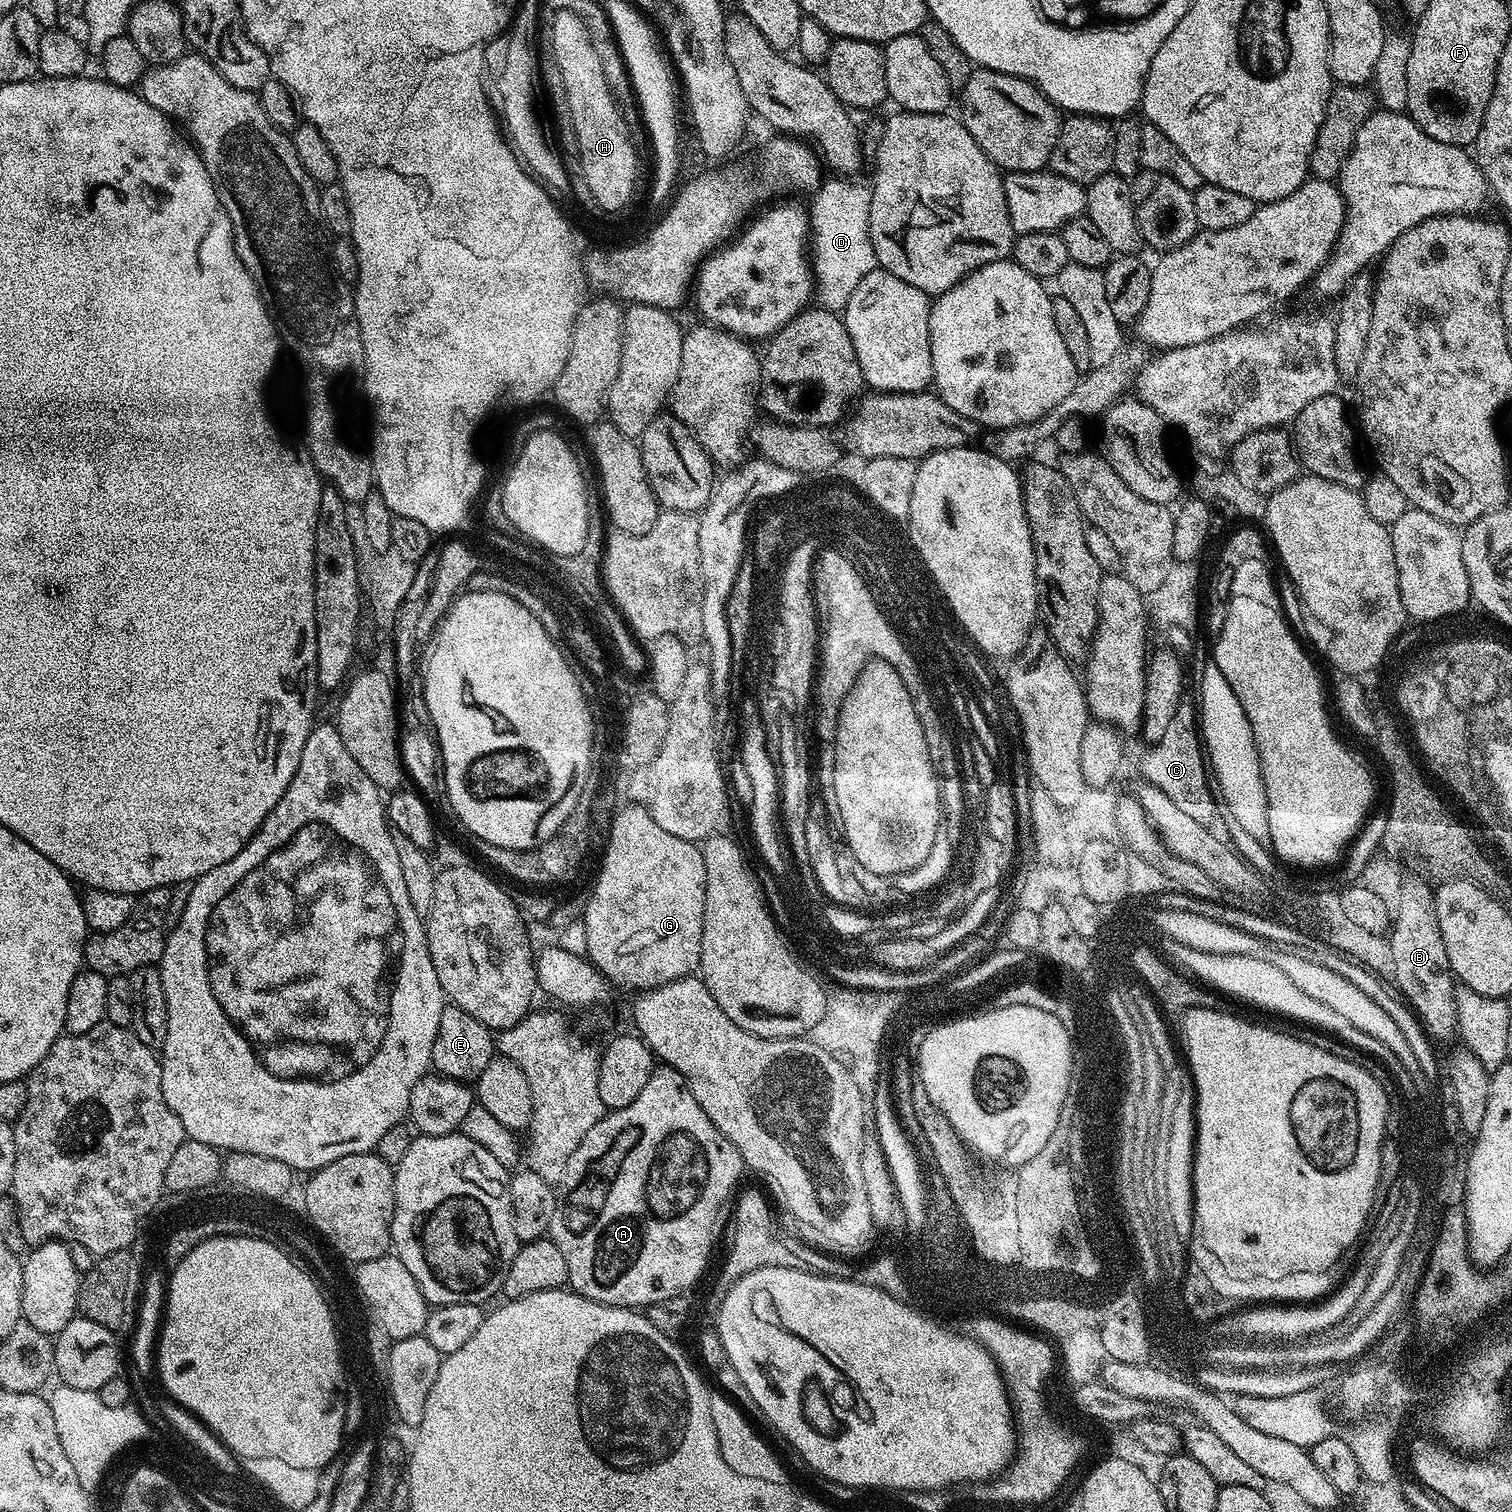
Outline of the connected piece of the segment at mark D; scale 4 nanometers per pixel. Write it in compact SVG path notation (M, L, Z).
M848 178L825 179L814 193L816 201L810 204L810 263L818 300L829 312L843 313L850 294L854 294L858 282L878 267L876 251L868 233L867 187L852 184Z

